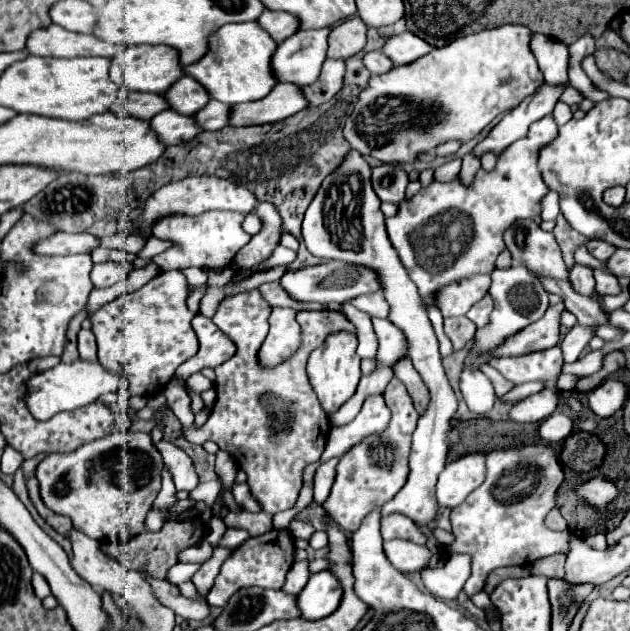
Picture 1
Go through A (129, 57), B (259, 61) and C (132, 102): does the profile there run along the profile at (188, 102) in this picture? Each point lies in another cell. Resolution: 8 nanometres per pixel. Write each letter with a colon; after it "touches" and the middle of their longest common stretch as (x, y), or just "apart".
A: touches (172, 84)
B: touches (199, 83)
C: touches (165, 100)

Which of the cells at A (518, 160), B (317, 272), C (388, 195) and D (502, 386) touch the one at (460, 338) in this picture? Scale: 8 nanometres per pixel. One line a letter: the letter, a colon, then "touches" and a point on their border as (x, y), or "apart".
A: touches (447, 335)
B: apart
C: apart
D: apart

